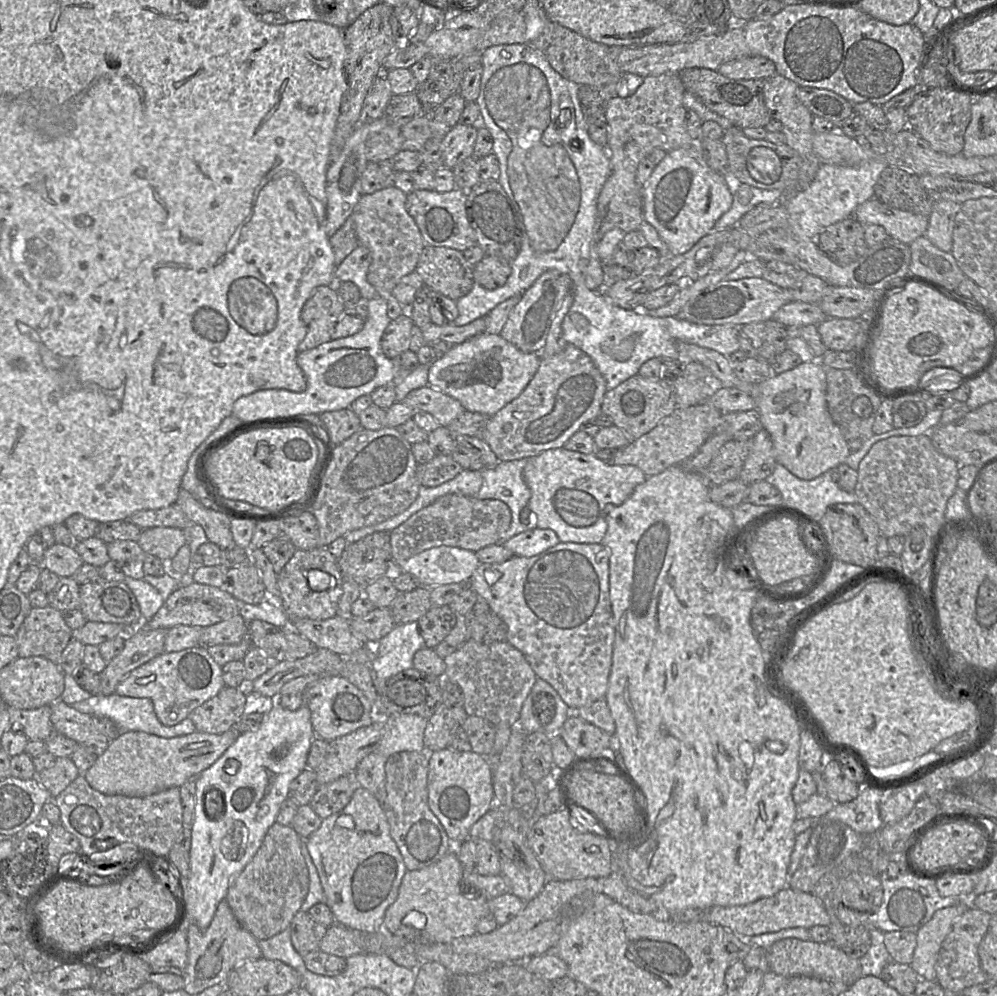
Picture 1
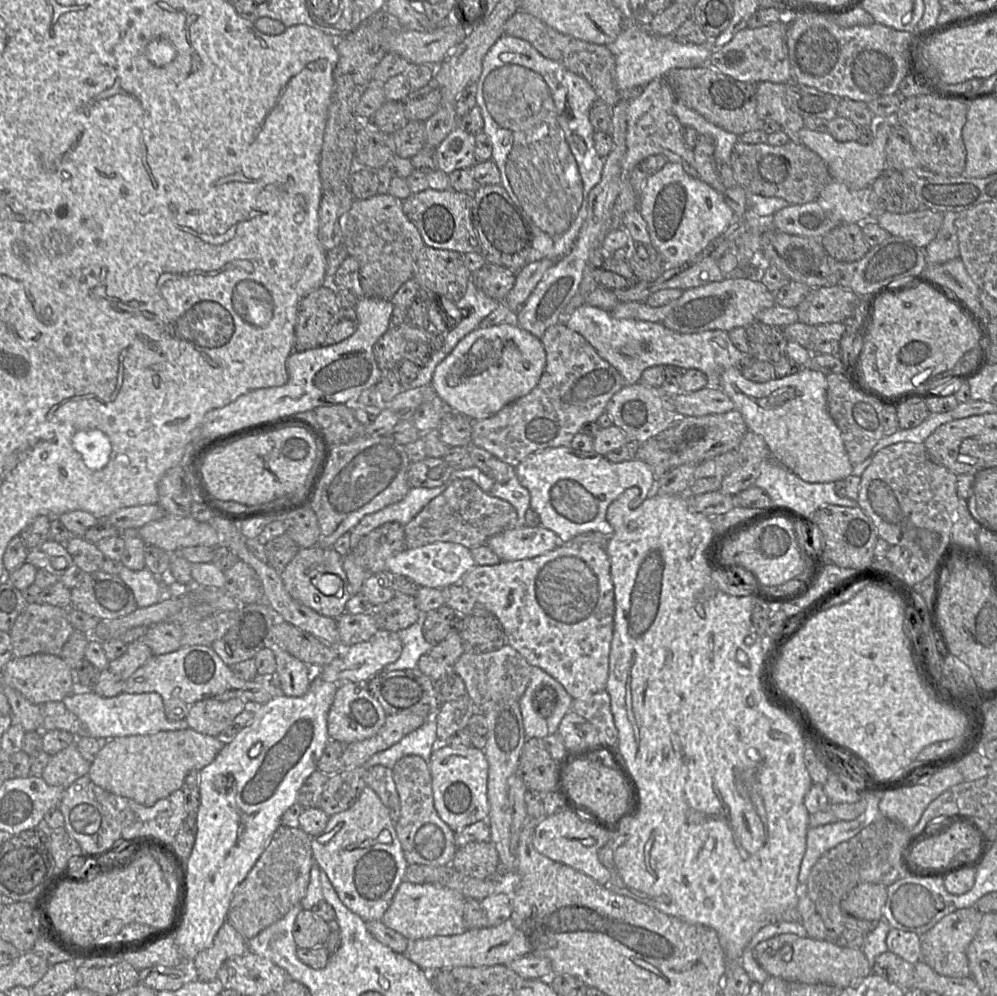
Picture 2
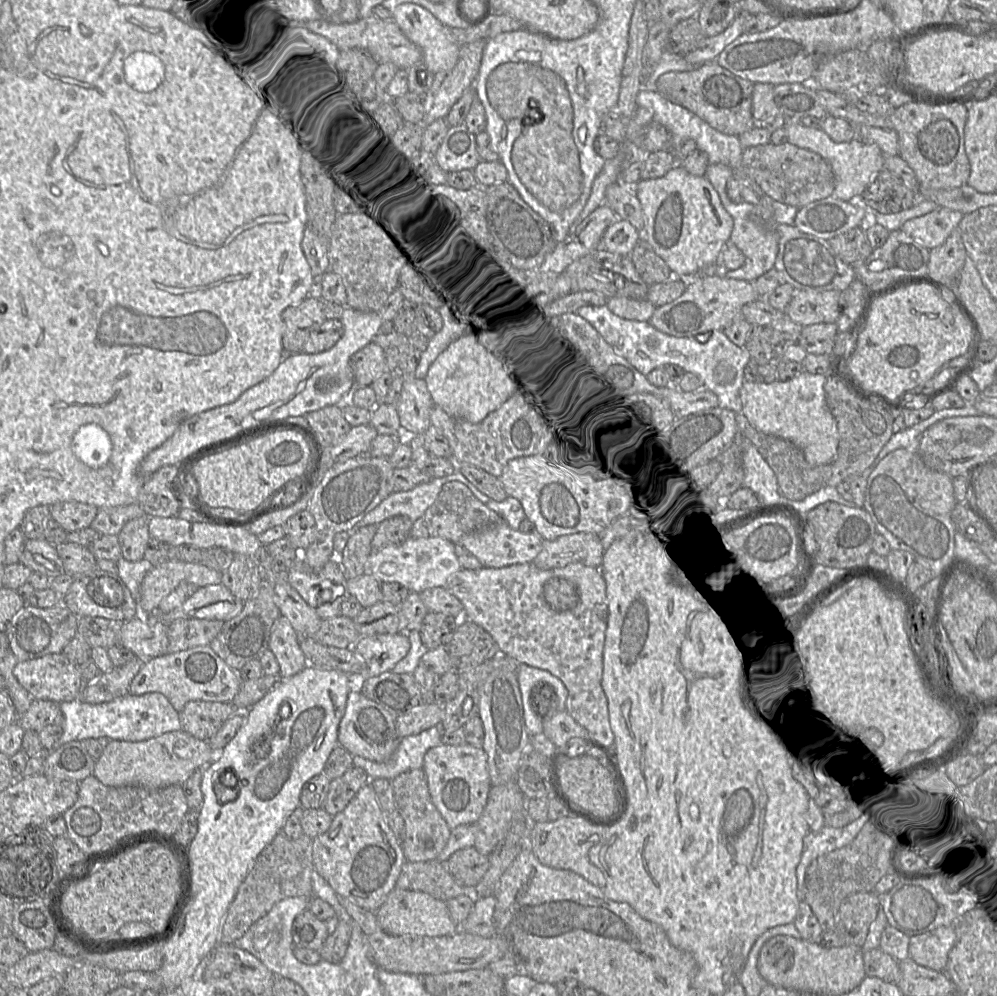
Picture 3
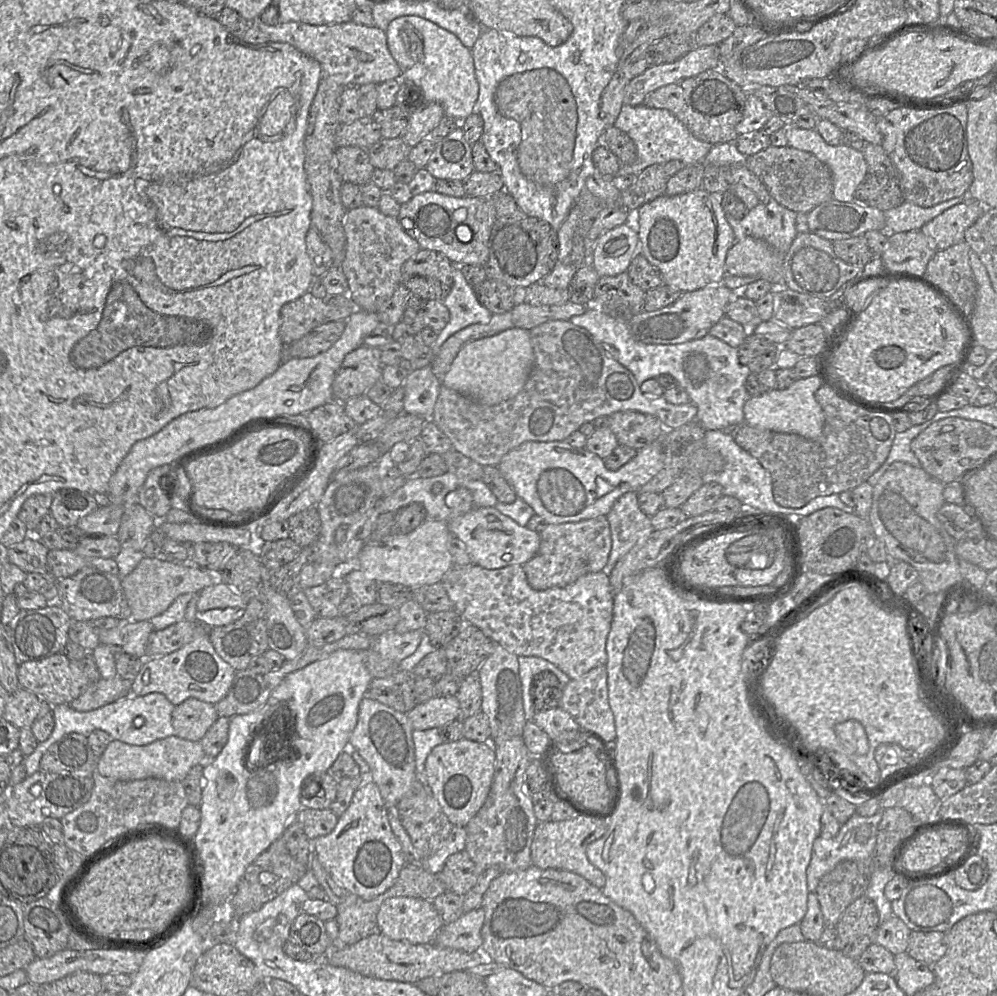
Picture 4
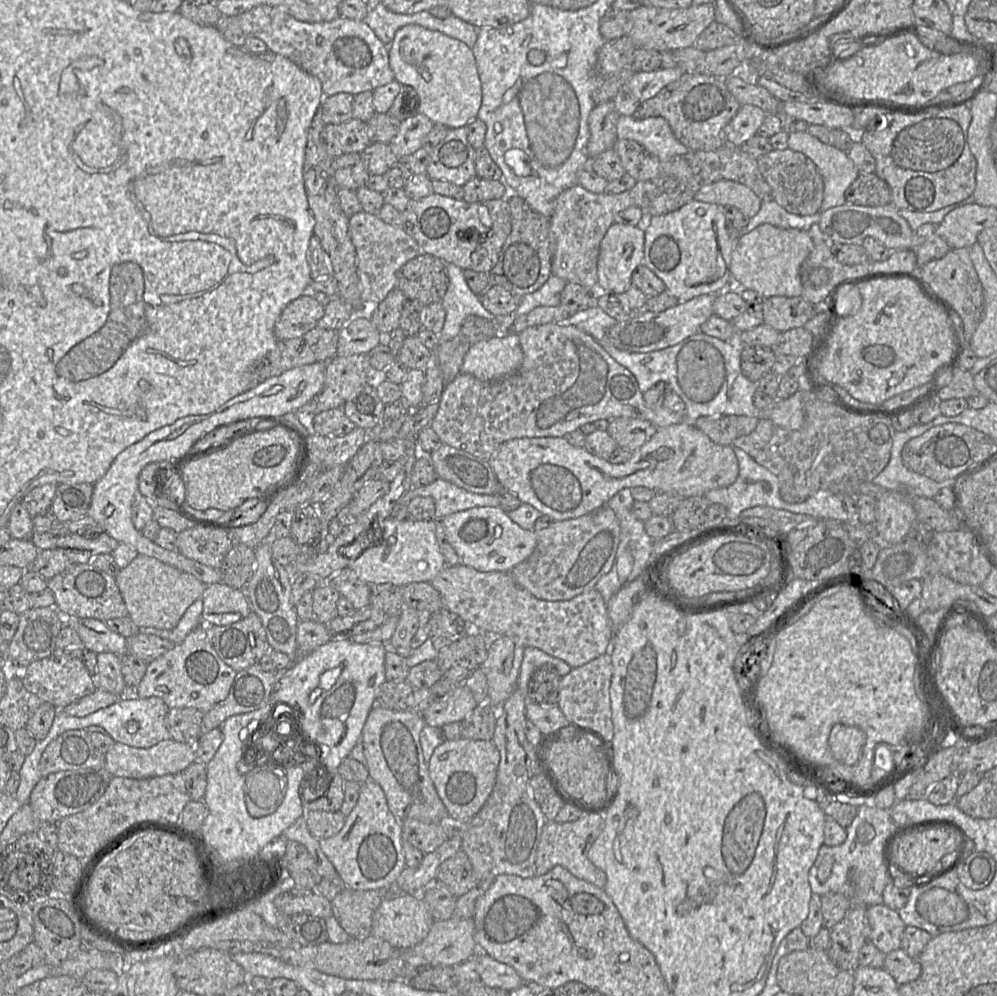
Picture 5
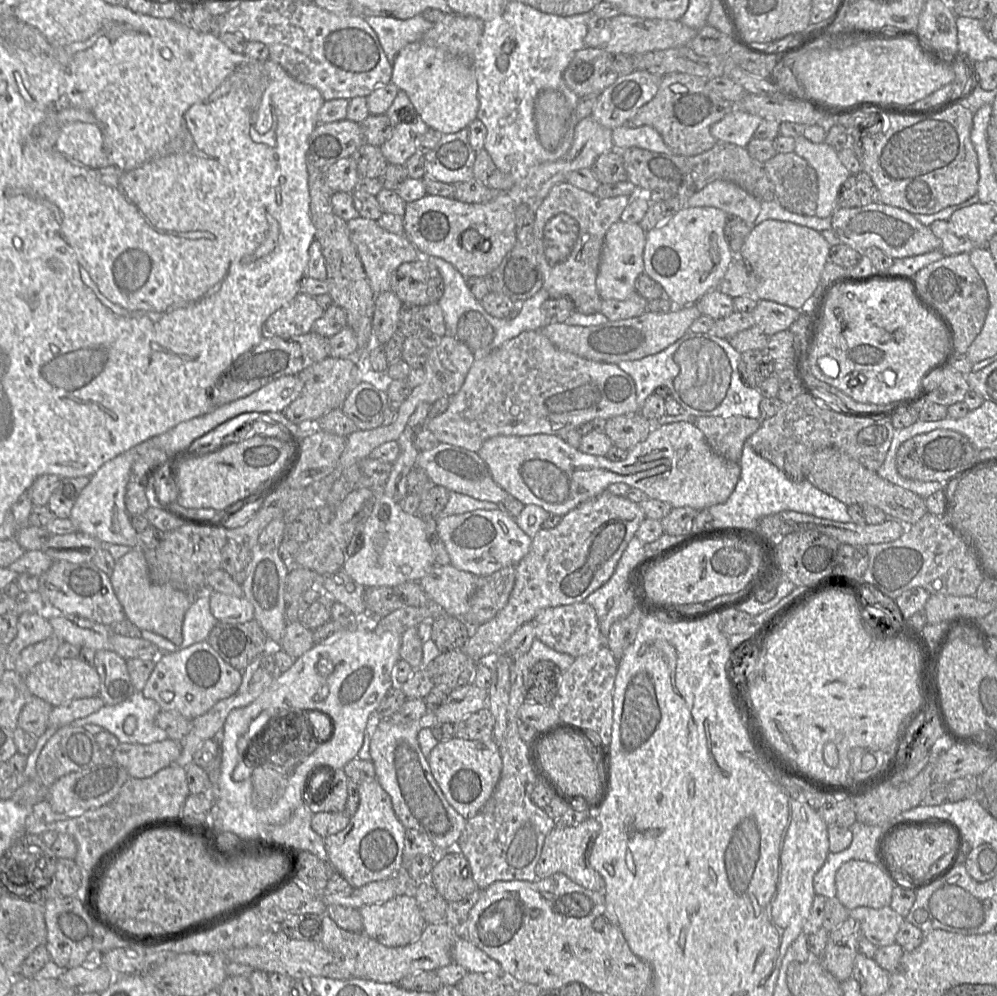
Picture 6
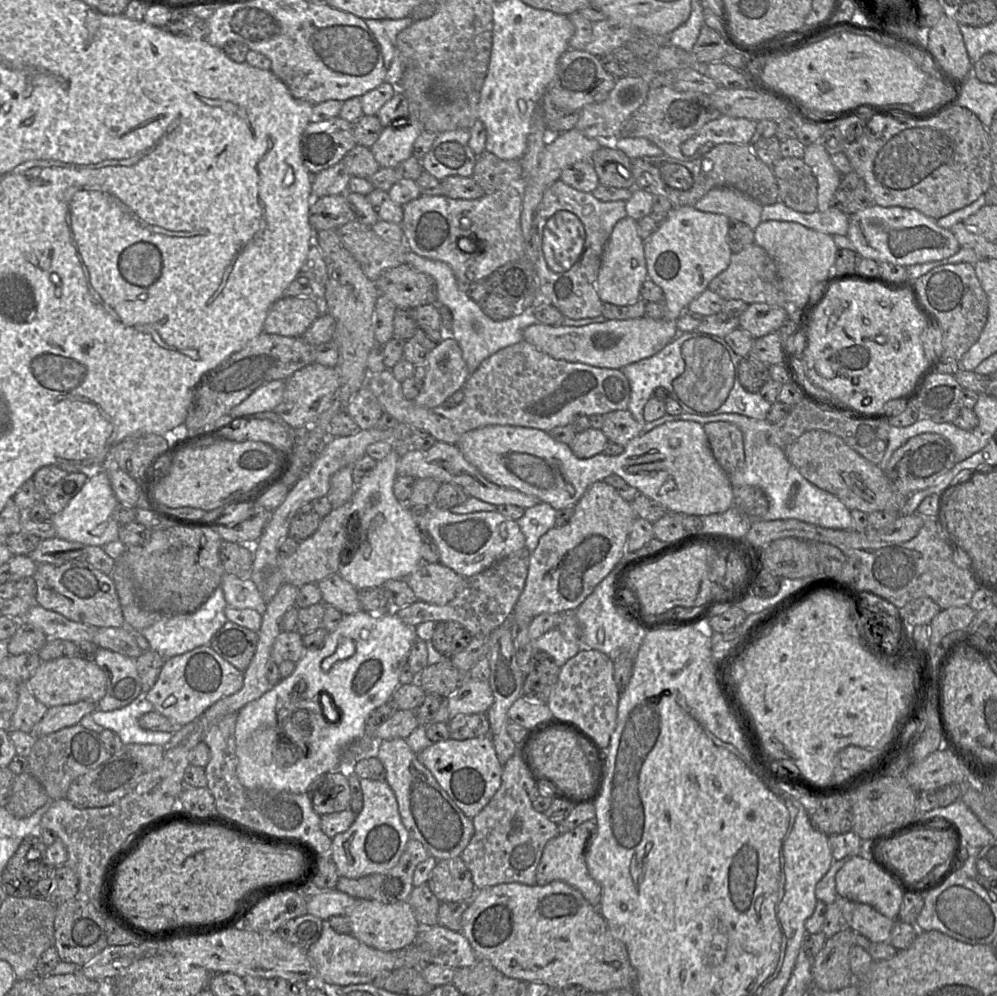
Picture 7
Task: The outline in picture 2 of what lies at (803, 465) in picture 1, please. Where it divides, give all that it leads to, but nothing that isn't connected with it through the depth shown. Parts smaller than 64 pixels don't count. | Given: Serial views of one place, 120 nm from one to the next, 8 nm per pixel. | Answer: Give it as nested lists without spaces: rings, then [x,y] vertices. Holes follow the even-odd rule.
[[[734,366],[726,369],[720,378],[720,389],[732,400],[741,413],[747,429],[761,436],[770,450],[771,457],[808,483],[835,482],[852,474],[842,433],[828,412],[826,376],[803,367],[799,372],[765,383],[747,380]]]

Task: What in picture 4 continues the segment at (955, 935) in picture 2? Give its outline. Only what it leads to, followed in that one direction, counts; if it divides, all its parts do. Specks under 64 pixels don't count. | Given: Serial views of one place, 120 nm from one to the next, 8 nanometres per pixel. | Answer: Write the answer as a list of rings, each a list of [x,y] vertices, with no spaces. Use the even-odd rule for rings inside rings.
[[[911,931],[907,953],[915,960],[932,966],[946,953],[945,933]]]

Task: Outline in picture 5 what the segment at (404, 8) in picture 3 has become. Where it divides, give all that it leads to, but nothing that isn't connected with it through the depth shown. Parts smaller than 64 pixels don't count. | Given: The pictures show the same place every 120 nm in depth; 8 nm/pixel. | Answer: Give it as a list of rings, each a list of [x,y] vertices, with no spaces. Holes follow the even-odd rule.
[[[417,24],[399,28],[388,45],[394,79],[413,87],[419,96],[419,113],[449,129],[466,127],[477,118],[481,106],[481,83],[472,50],[462,41]]]

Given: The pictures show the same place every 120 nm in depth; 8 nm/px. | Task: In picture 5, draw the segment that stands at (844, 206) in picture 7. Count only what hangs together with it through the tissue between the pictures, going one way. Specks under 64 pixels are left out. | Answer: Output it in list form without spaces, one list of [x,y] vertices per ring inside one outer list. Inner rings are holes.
[[[876,173],[859,174],[846,189],[844,196],[845,204],[885,206],[892,203],[890,186]]]

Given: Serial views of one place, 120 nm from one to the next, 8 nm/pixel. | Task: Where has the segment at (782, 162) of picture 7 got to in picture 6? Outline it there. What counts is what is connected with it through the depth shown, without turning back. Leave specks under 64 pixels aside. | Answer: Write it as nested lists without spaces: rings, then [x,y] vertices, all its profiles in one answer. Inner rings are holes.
[[[795,152],[776,153],[763,163],[774,185],[775,199],[787,210],[815,215],[818,183],[815,170]]]

